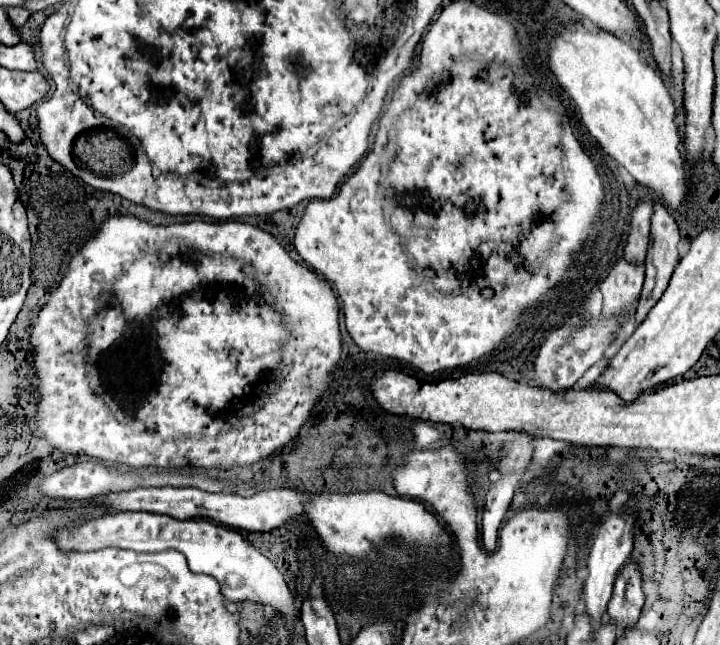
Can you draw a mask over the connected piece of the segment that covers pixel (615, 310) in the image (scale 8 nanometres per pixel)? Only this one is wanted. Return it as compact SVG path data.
M624 257L616 261L608 277L602 281L600 291L604 295L602 315L618 315L626 305L634 305L640 297L644 283L644 265L630 263Z

